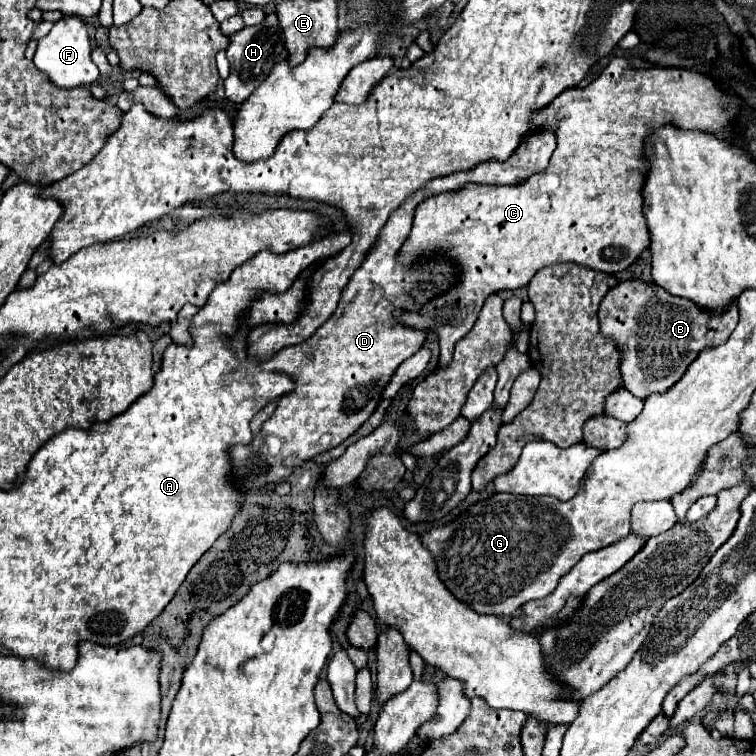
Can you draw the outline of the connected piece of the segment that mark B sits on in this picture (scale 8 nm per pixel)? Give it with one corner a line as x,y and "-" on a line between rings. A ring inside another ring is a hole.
623,280
609,288
601,300
599,332
605,338
613,338
621,352
619,372
625,388
643,400
653,392
669,390
703,348
723,344
735,330
737,318
735,300
721,314
713,314
689,298
669,294
653,282

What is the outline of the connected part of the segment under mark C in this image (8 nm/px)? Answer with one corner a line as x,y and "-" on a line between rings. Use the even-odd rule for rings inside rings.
613,58
603,74
587,88
567,88
551,104
533,112
525,138
539,130
553,130
557,138
557,148
545,170
529,176
517,186
471,182
461,190
441,192
417,204
411,232
401,246
397,260
403,268
413,268
419,262
443,258
455,268
457,282
417,312
395,310
395,320
407,328
435,332
441,346
439,362
445,366
451,362
453,344
473,328
477,314
491,292
523,288
537,270
553,264
579,264
605,274
625,270
641,250
649,246
649,232
641,212
643,198
639,192
647,172
643,160
643,138
647,132
671,122
677,128
707,130
715,136
733,140
731,120
737,112
737,102
725,98
709,78
695,70
633,68
625,58

